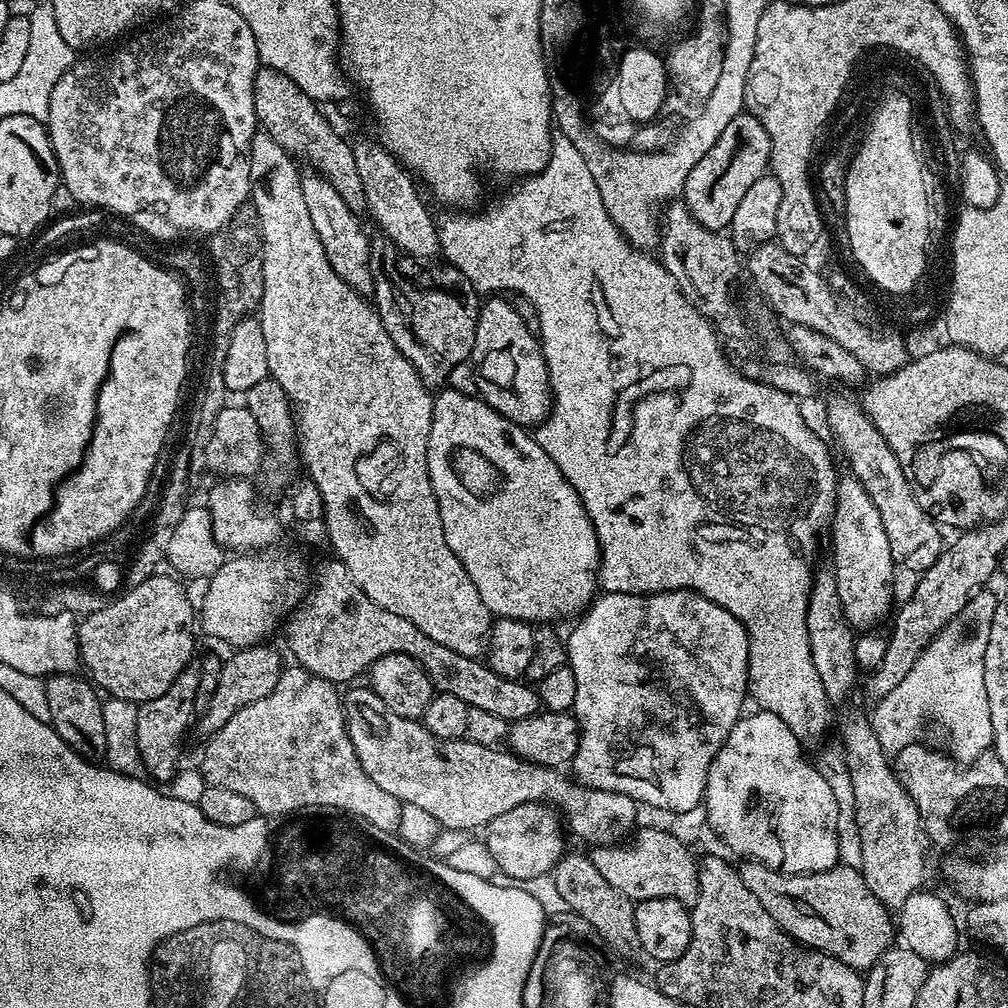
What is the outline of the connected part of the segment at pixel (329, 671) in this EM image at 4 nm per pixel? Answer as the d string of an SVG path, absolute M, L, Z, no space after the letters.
M329 558L317 572L315 570L314 583L308 595L287 617L287 624L288 648L292 651L293 658L296 659L293 661L307 672L312 672L320 678L326 678L331 684L347 685L352 682L347 682L347 680L352 680L355 676L362 675L363 672L365 675L378 658L386 654L404 652L422 665L436 692L454 694L454 698L462 698L462 702L466 702L469 708L490 710L490 714L498 714L498 718L509 722L530 718L541 711L541 693L537 689L535 692L530 685L524 684L528 682L523 679L508 680L505 676L498 675L493 668L488 667L483 659L458 654L458 650L450 650L447 646L434 642L434 638L422 634L422 630L418 630L414 622L406 622L406 618L398 618L398 614L390 614L390 610L382 610L382 606L370 602L370 598L366 598L366 594L362 594L360 587L350 578L341 560Z

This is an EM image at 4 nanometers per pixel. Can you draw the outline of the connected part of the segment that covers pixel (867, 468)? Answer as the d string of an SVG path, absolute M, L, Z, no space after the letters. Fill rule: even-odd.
M832 396L826 402L826 422L829 430L836 435L841 450L844 451L852 466L851 475L862 482L866 494L870 494L870 500L878 509L878 514L882 518L882 526L886 529L886 538L890 542L890 554L893 561L899 567L901 564L902 567L909 568L913 574L925 572L930 566L934 566L934 562L940 557L942 551L941 529L936 521L926 514L926 510L922 510L922 506L918 506L918 498L914 498L914 490L910 490L910 482L906 482L906 474L902 474L902 466L898 462L894 450L890 450L886 438L882 438L882 434L878 434L872 420L864 413L863 407L859 403L854 404L850 400L843 400L840 396Z

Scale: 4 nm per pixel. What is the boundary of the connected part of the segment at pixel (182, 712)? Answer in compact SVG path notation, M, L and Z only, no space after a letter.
M195 667L185 668L182 674L178 674L178 678L174 678L166 694L158 694L158 698L145 700L138 707L136 737L138 738L140 761L153 781L162 779L164 772L173 771L172 756L179 754L180 743L183 742L184 735L188 732L188 723L191 720L193 723L194 720L195 695L198 692L199 676L200 673Z

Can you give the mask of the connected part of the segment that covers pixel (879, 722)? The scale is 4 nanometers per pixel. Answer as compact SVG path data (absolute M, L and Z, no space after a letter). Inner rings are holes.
M947 626L940 630L932 641L924 647L924 653L914 662L914 670L890 690L887 698L879 699L874 712L870 714L873 728L878 736L879 744L892 750L899 750L921 739L928 724L933 724L942 735L952 741L946 746L951 757L961 765L969 765L978 757L985 755L993 747L992 727L990 726L990 702L986 698L986 682L984 681L984 651L988 645L988 634L983 629L976 630L968 637L957 626ZM892 716L892 725L887 728L884 723Z

